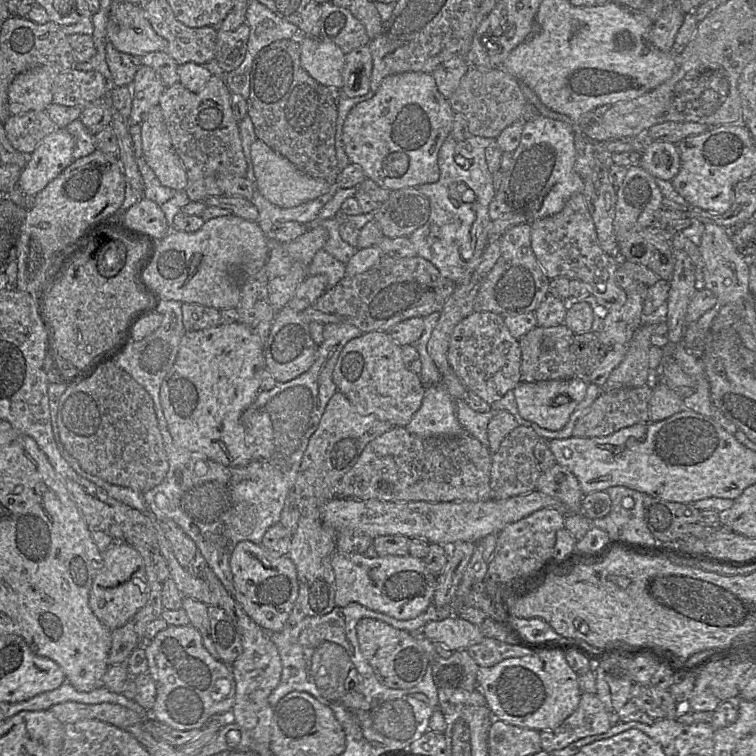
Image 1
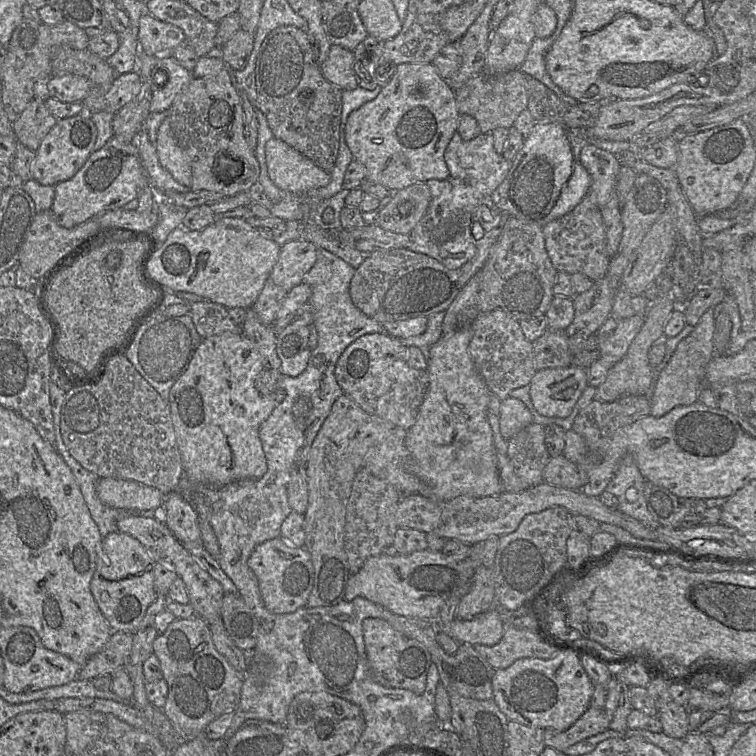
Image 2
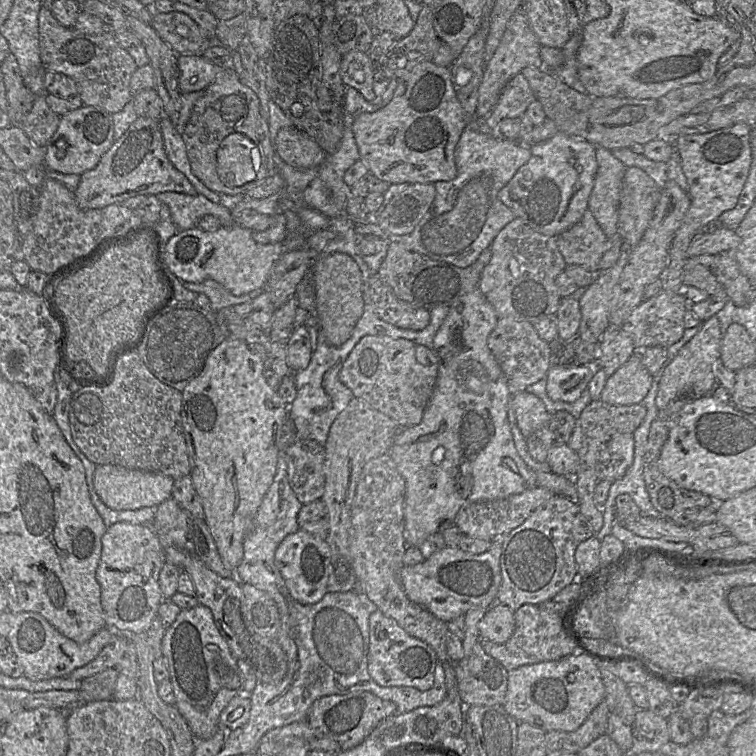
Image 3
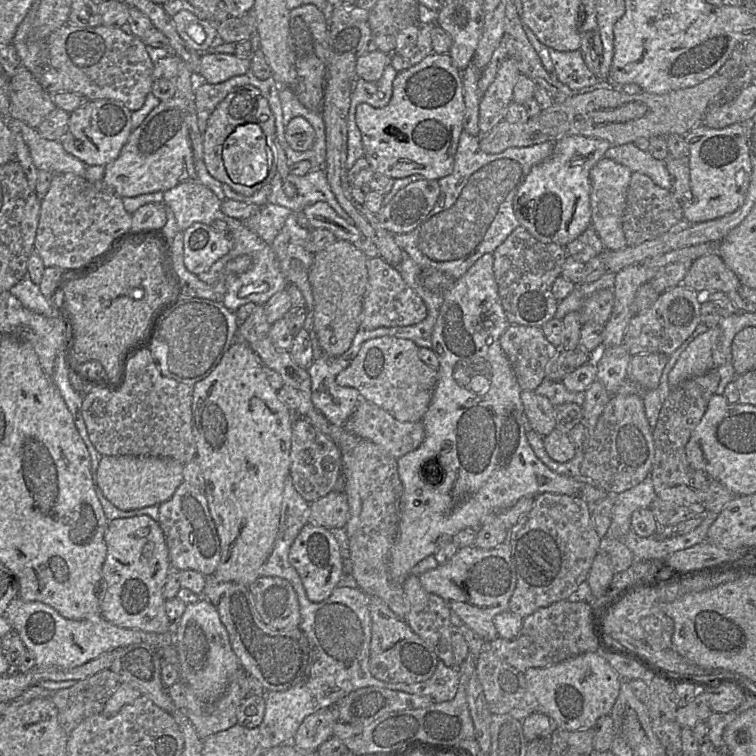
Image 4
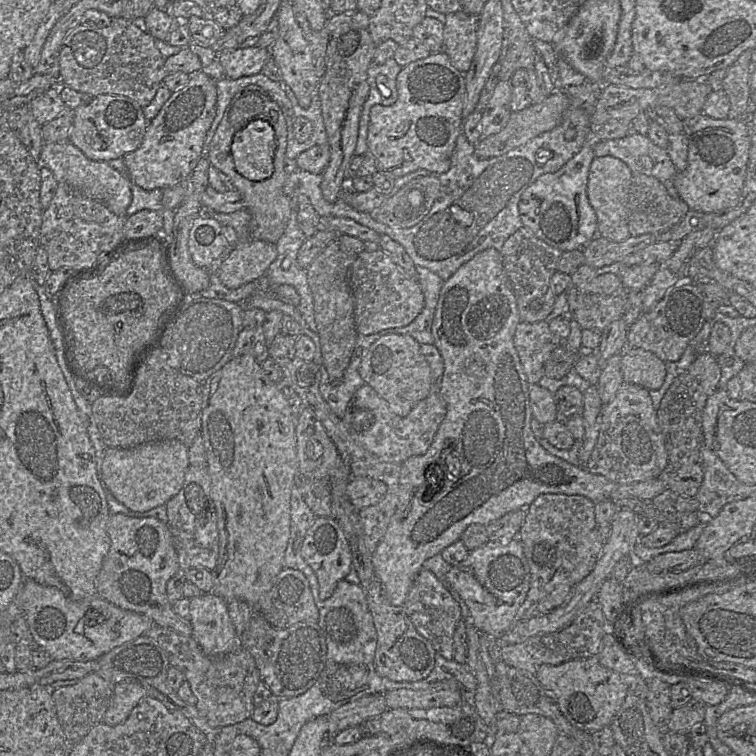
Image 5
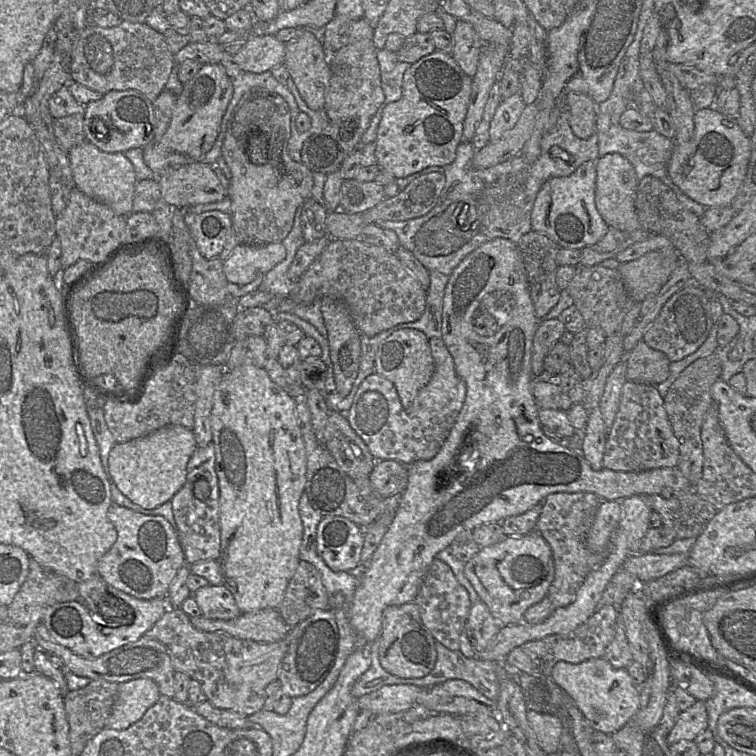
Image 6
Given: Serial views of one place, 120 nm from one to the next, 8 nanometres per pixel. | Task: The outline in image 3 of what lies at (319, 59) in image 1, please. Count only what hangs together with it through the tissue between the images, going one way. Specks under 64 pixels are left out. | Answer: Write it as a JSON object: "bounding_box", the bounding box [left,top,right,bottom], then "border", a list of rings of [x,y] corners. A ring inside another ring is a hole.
{"bounding_box":[340,51,376,101],"border":[[[350,51],[342,55],[340,75],[343,83],[358,90],[368,101],[375,99],[373,84],[376,71],[366,52]]]}

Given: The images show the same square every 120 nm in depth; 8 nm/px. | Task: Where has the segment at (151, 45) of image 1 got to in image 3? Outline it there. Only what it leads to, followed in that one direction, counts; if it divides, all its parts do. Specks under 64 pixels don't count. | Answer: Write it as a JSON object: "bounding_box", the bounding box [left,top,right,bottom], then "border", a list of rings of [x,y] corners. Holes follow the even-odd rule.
{"bounding_box":[150,12,208,55],"border":[[[182,12],[155,13],[150,25],[178,55],[200,55],[208,46],[197,23]]]}

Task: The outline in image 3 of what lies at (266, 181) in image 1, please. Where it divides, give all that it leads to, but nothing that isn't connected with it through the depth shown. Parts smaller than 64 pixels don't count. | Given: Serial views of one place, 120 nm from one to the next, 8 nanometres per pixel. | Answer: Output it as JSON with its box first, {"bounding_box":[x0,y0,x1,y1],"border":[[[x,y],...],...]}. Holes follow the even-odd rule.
{"bounding_box":[274,126,326,168],"border":[[[293,126],[281,129],[274,141],[275,153],[294,168],[319,167],[326,154],[309,136]]]}

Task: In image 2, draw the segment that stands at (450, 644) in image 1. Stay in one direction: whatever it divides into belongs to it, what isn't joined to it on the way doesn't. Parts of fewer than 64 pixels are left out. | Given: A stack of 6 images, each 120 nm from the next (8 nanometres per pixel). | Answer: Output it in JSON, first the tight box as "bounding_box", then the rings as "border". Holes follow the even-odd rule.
{"bounding_box":[438,609,504,646],"border":[[[489,609],[471,620],[458,620],[438,626],[438,632],[452,637],[459,644],[482,644],[494,646],[501,640],[504,633],[504,622],[496,609]]]}

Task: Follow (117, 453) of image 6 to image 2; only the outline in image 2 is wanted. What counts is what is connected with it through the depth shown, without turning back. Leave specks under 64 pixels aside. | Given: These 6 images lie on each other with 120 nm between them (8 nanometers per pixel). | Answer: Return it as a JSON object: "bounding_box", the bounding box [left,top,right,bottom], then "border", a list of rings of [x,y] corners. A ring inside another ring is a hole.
{"bounding_box":[96,478,165,510],"border":[[[99,478],[96,492],[105,505],[116,509],[150,510],[161,507],[165,495],[134,480]]]}

